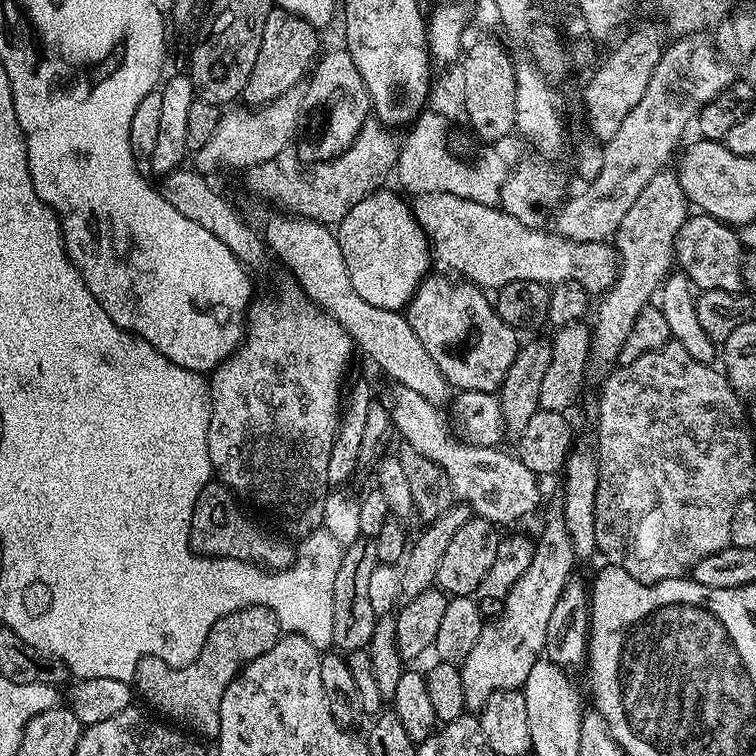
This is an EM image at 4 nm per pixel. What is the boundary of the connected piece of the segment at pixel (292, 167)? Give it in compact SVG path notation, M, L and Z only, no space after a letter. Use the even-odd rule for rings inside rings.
M369 118L362 126L362 130L358 130L354 142L350 142L348 149L333 160L305 162L301 160L299 151L289 146L281 150L274 158L266 162L258 162L253 168L247 169L243 173L244 180L248 183L249 190L258 199L269 200L270 203L277 204L280 207L277 209L281 213L301 216L304 220L313 220L319 224L336 226L339 225L342 218L346 218L346 214L350 214L350 210L354 210L354 206L358 206L358 202L362 202L362 198L377 191L383 185L380 183L387 176L389 179L393 175L402 144L398 138L396 141L396 136L392 132L395 131L383 120Z

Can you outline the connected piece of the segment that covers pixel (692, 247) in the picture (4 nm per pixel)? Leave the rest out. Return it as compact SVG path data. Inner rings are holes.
M689 215L688 221L678 230L676 259L679 271L691 282L693 289L730 290L738 292L744 288L744 266L742 263L742 240L735 227L723 224L712 216Z

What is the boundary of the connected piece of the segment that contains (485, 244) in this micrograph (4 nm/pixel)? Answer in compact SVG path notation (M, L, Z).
M441 192L419 193L412 202L413 215L419 222L435 259L460 272L469 283L484 290L499 290L512 282L536 282L547 286L580 284L589 294L603 294L616 280L618 257L611 243L598 240L568 240L555 231L543 232L543 227L528 228L518 218L508 215L495 205L474 202L458 195Z

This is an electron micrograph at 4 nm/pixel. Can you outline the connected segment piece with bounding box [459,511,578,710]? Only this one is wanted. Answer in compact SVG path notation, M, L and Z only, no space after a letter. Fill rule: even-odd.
M559 511L552 512L544 520L544 529L540 532L540 541L535 541L530 566L514 582L508 597L502 601L504 608L496 621L485 623L474 650L466 654L459 665L462 691L467 707L472 710L483 708L485 702L498 690L523 689L530 670L544 656L546 626L550 626L550 613L558 603L558 594L566 586L572 568L578 563L572 539L566 530L566 522Z

